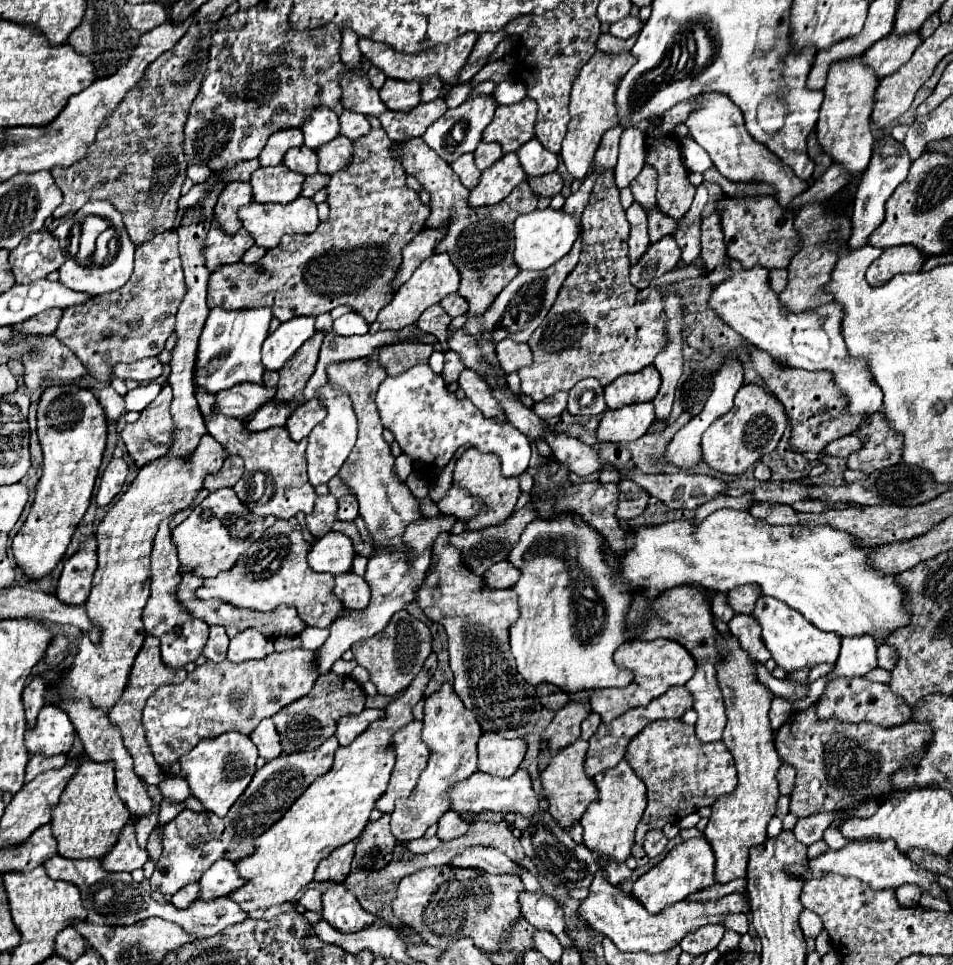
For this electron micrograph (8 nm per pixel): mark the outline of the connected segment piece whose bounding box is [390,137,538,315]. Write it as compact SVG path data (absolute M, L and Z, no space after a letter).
M420 137L408 139L404 143L394 143L390 147L394 157L402 163L402 169L408 175L414 175L418 183L430 191L430 229L446 227L446 237L436 247L438 251L446 251L462 275L458 293L470 303L470 315L482 315L498 297L498 293L518 275L518 265L514 263L514 221L522 213L530 213L536 209L538 197L530 189L528 181L522 181L514 187L514 191L502 199L498 205L488 207L470 207L468 205L468 189L462 187L458 175L452 167L442 159L426 159L426 155L436 155Z

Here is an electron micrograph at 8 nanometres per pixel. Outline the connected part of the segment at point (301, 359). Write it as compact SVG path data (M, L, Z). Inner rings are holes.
M318 331L318 335L314 335L314 339L310 339L310 343L304 343L300 347L298 355L294 355L294 359L290 359L290 363L286 363L286 367L280 371L280 383L278 383L278 389L274 395L276 403L288 403L288 401L304 403L302 391L304 391L310 375L314 373L322 339L324 339L324 333Z

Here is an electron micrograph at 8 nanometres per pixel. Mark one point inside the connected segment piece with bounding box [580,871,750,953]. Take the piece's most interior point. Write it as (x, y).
(620, 917)

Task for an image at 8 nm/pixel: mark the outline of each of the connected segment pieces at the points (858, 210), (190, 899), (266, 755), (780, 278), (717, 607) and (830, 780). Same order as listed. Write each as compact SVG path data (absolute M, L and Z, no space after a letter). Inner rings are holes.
M876 141L872 161L870 161L868 169L864 171L858 191L856 191L856 197L854 197L854 207L852 207L852 229L854 231L850 237L850 249L860 249L860 247L868 245L868 237L878 227L878 223L884 221L884 203L894 193L894 189L906 179L908 169L910 169L910 159L908 159L906 151L894 159L882 159L878 155L878 147L880 147L880 143Z
M190 883L190 885L182 887L182 891L172 895L172 905L178 907L178 909L186 909L198 899L198 895L200 895L200 885L198 883Z
M264 719L260 723L260 727L254 729L254 733L250 735L250 739L254 741L254 745L258 747L258 755L266 761L278 757L282 753L282 745L280 745L280 735L272 723L272 719Z
M774 269L770 271L770 285L776 293L782 293L788 283L788 271L786 269Z
M714 593L714 599L712 599L712 613L716 619L728 623L732 617L734 617L734 611L726 605L726 593Z
M814 705L794 713L776 733L776 751L782 761L796 767L796 789L790 795L790 811L798 817L840 811L872 797L886 795L892 787L890 775L904 767L908 759L920 761L932 739L932 727L920 721L908 721L894 729L874 727L872 723L838 723L830 719L818 723Z

